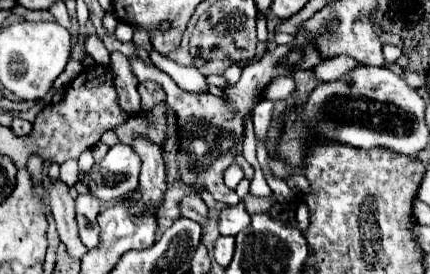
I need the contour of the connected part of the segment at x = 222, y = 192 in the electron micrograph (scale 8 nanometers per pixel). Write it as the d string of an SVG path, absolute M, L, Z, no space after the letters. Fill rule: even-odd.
M291 43L271 47L261 59L243 67L241 79L235 85L227 85L223 91L225 97L217 97L211 93L189 93L183 91L167 73L161 71L161 81L157 81L165 95L167 105L173 109L177 117L177 135L179 135L179 151L177 165L181 173L181 181L189 187L195 187L197 193L209 191L217 201L227 205L237 205L239 197L233 189L227 189L223 183L223 171L235 163L235 157L243 153L243 137L245 137L245 119L251 115L253 107L263 99L267 85L279 75L293 75L299 69L313 69L319 63L317 51L309 43Z

